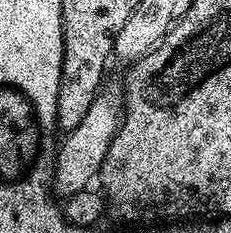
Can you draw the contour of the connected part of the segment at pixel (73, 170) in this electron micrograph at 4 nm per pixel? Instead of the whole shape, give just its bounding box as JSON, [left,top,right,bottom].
[52,89,122,196]

